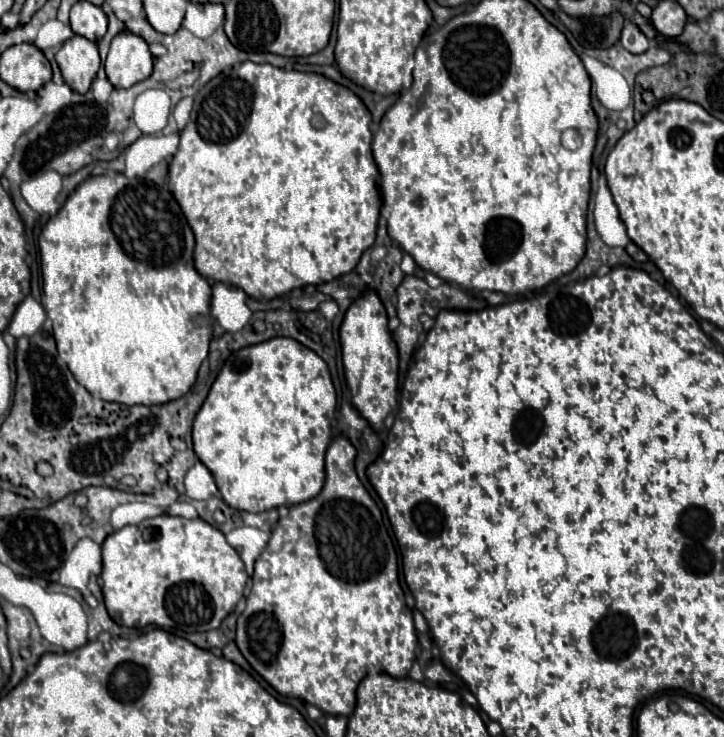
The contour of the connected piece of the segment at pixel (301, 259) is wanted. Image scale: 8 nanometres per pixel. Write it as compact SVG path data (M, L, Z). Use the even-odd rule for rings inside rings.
M244 61L232 67L230 73L220 73L210 83L206 83L194 97L194 109L190 113L190 121L186 129L180 131L180 145L174 159L170 161L170 171L168 171L168 189L172 191L188 225L196 235L196 249L194 249L196 269L212 281L240 287L248 297L254 299L282 297L294 289L328 283L340 275L350 273L358 265L360 255L374 245L378 215L382 207L382 195L378 189L378 167L370 147L372 143L370 121L372 121L370 111L350 89L336 85L330 79L314 73L286 71L274 65L258 65L252 61ZM320 91L328 91L328 95L324 95L322 101L316 99Z

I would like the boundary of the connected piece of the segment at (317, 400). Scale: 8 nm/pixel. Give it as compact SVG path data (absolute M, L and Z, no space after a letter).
M274 337L232 353L214 379L206 401L192 423L198 459L216 479L222 499L240 511L262 513L280 505L292 507L316 497L324 485L324 453L336 413L336 391L322 357L290 337Z

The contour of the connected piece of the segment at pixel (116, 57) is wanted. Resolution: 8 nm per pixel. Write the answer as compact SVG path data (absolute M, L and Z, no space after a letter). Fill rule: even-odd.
M122 31L112 39L104 69L114 87L126 89L148 79L152 75L152 65L154 57L150 55L146 41L140 41L134 33Z

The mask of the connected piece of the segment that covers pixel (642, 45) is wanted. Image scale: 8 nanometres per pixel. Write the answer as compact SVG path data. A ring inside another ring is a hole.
M628 21L624 23L620 43L624 45L626 51L630 51L634 55L640 55L650 47L650 41L644 37L644 33L640 33L640 29L636 29L636 25L628 25Z

